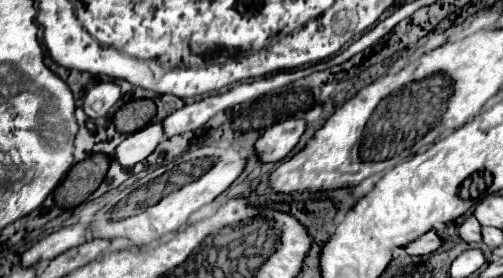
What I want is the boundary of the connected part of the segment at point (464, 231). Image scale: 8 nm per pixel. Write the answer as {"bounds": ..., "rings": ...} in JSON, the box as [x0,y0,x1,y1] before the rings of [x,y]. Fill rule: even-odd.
{"bounds":[460,214,482,244],"rings":[[[470,214],[466,220],[464,220],[464,224],[460,226],[460,238],[464,240],[464,242],[468,242],[468,244],[478,244],[478,242],[482,242],[482,226],[480,226],[480,222],[476,220],[476,216],[474,214]]]}

